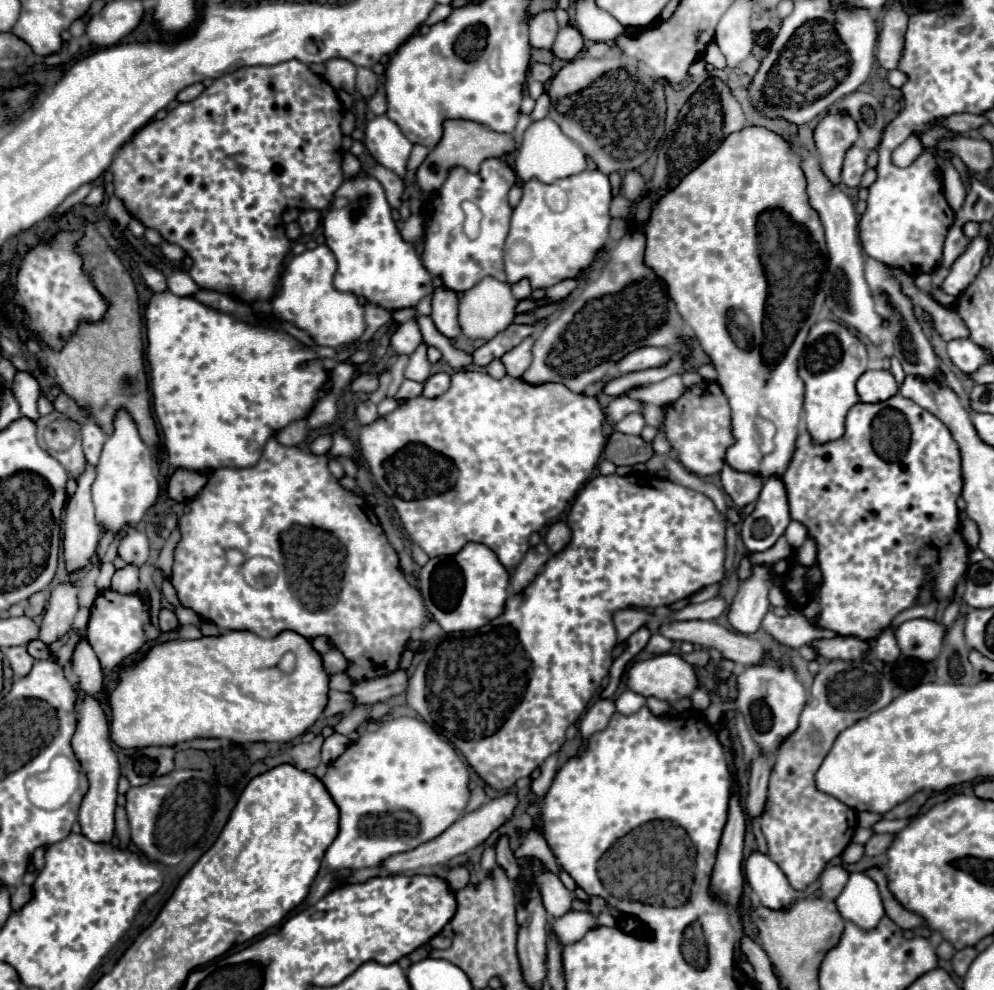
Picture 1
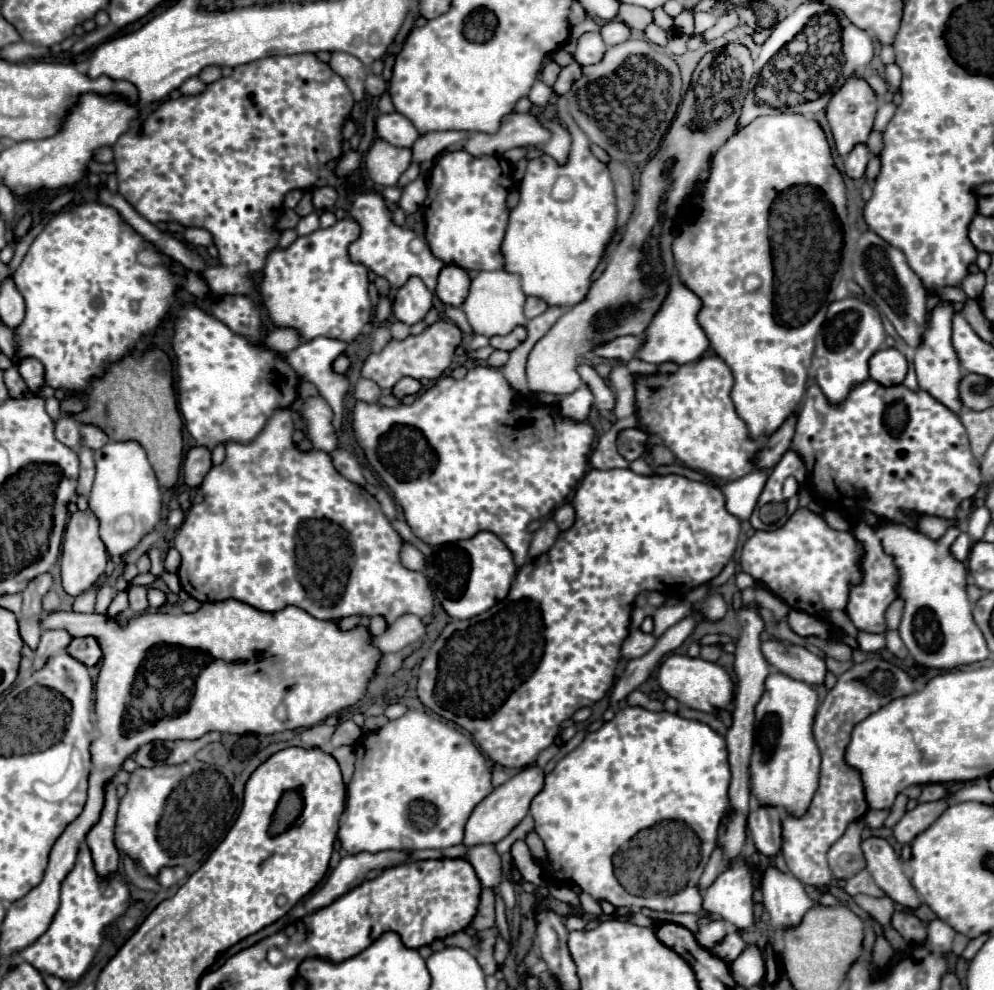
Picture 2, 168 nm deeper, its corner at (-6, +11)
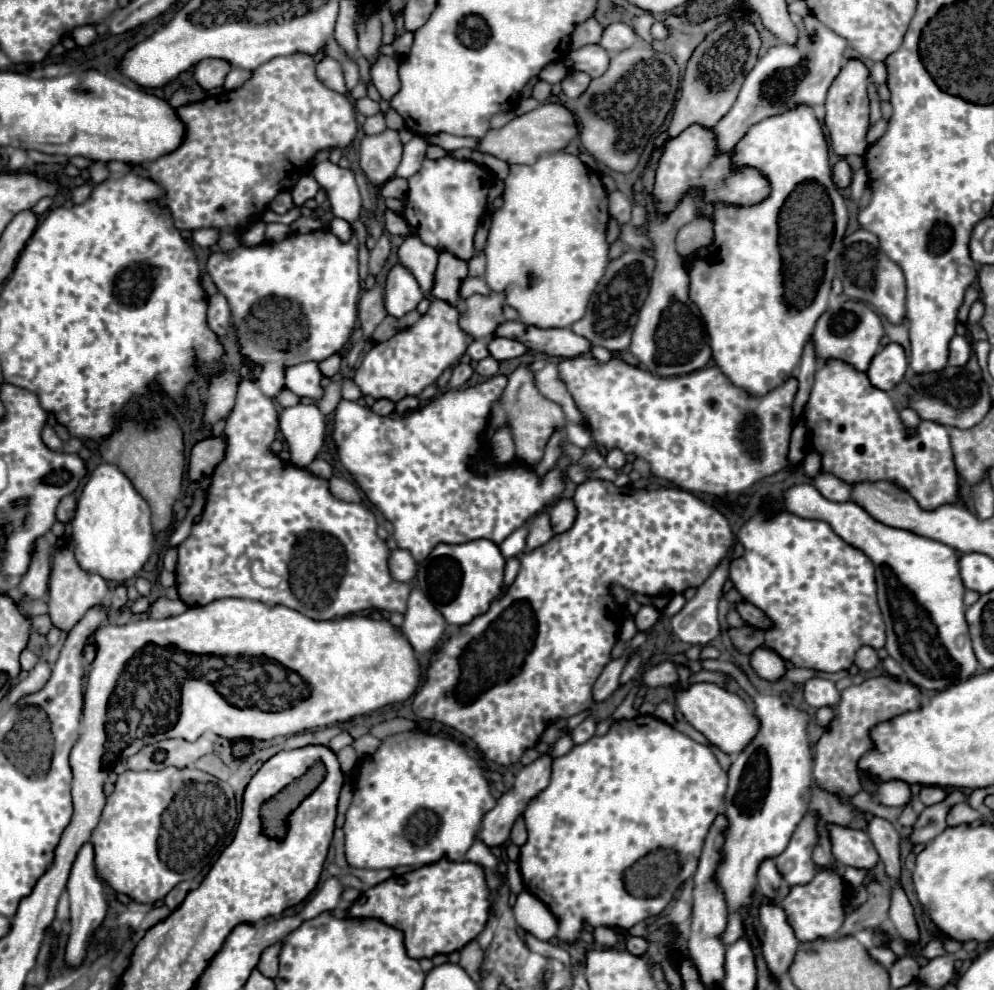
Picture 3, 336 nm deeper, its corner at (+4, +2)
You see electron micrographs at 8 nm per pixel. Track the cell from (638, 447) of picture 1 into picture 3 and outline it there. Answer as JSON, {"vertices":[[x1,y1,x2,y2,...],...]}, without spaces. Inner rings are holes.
{"vertices":[[610,450,610,452,606,454,606,464,608,464,610,468,614,468,614,470,622,470,622,466,626,464,624,452,620,452,620,450]]}

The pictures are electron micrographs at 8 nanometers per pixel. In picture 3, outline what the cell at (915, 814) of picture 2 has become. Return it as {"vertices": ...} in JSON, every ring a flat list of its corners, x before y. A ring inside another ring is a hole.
{"vertices":[[954,790,950,792,942,802,928,806,916,820,914,824,914,832,912,832,912,842,922,844,922,842,930,842,934,840,942,830,946,830,946,816,950,812,952,806,960,804,966,800,966,794,962,790]]}

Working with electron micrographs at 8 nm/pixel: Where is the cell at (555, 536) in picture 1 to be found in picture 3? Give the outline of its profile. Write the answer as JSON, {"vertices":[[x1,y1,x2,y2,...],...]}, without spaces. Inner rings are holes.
{"vertices":[[560,498,552,508,550,508,550,518,552,518,552,530,556,534,566,532,576,518,576,504,572,498]]}

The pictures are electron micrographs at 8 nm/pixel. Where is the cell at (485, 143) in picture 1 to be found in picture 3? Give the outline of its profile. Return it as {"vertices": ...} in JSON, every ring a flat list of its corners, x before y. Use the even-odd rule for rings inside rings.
{"vertices":[[550,102,550,104,540,104,536,110,514,118,500,130,490,130,482,138,478,148,508,164,534,164,542,152,544,154,560,152,576,136,578,136,578,128,576,128,574,114,566,106]]}

